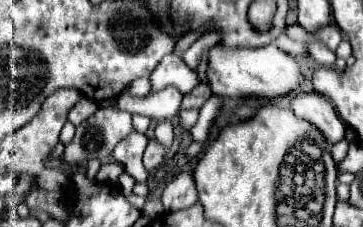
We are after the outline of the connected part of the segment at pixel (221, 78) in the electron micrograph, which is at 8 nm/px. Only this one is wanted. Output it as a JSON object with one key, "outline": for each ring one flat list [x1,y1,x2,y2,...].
{"outline":[[273,43,257,49,245,49,245,51,237,51,237,47,215,45,203,53,201,63,197,67,197,77,199,81,207,83,215,95,229,95,229,97,257,95,265,99,275,99,295,93,301,89,301,81,303,81,297,59,277,49,277,45]]}

